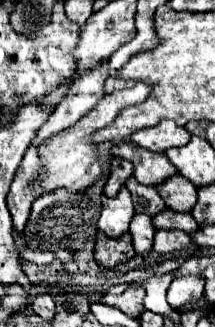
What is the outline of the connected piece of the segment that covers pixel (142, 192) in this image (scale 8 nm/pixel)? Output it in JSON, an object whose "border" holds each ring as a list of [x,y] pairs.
{"border":[[[130,178],[126,182],[126,188],[130,190],[132,194],[132,200],[134,200],[134,210],[138,214],[148,214],[148,216],[156,216],[160,212],[166,210],[166,204],[164,200],[160,198],[158,190],[154,186],[144,186],[140,184],[136,178]]]}

